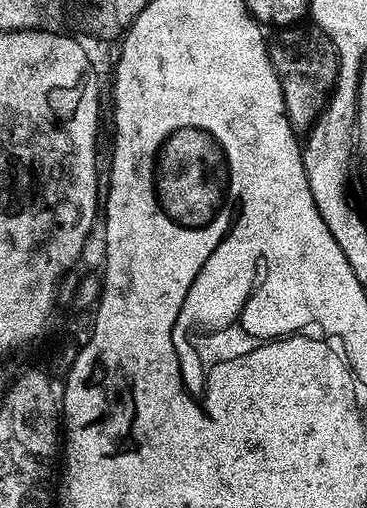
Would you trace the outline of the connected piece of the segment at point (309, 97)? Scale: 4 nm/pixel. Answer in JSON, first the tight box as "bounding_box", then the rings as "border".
{"bounding_box":[267,25,339,128],"border":[[[303,25],[284,26],[267,38],[267,55],[281,84],[287,119],[295,128],[306,127],[316,121],[325,95],[332,91],[339,72],[338,56],[329,36],[320,26]]]}

